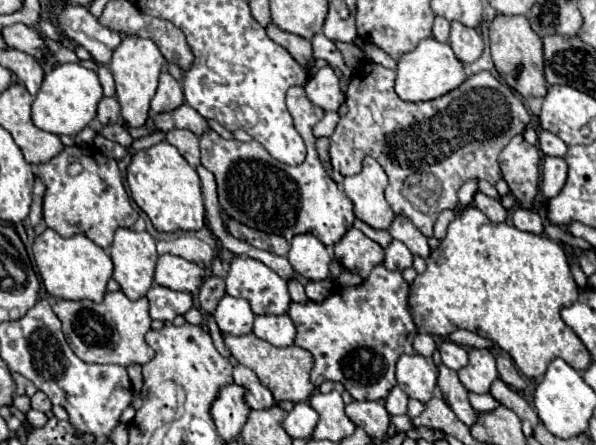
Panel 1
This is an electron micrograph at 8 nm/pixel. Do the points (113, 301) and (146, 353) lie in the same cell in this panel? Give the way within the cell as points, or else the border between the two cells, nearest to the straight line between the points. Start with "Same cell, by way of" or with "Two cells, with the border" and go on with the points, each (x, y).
Same cell, by way of (126, 327)

